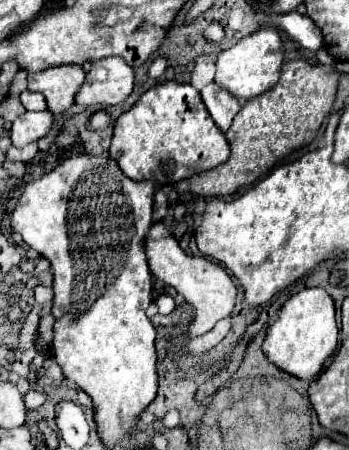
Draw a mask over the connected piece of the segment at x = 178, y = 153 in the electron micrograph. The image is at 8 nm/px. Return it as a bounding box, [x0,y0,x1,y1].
[110,81,230,185]

